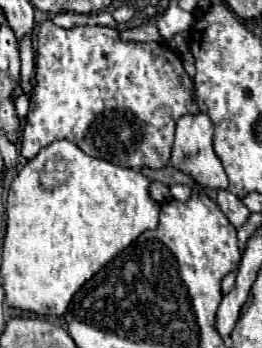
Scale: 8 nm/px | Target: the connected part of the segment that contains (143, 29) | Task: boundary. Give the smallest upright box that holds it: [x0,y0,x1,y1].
[121,19,165,43]

